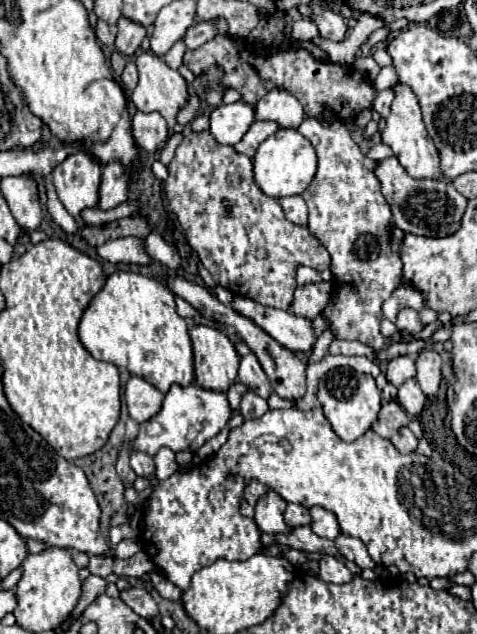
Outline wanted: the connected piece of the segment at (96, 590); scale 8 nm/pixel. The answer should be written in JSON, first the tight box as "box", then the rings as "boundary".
{"box":[71,574,107,618],"boundary":[[[89,574],[89,576],[85,578],[85,582],[83,582],[83,594],[81,594],[75,610],[71,612],[71,618],[79,618],[81,612],[83,612],[97,596],[101,596],[101,594],[105,592],[105,584],[107,584],[105,578],[95,576],[95,574]]]}

